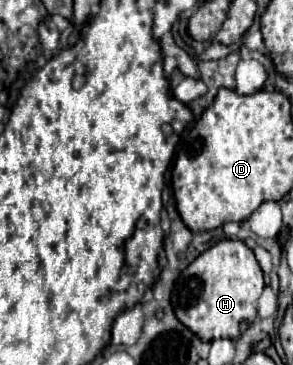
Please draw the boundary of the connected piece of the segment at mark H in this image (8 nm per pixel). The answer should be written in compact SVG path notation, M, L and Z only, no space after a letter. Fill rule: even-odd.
M221 240L191 262L173 288L175 316L203 342L213 338L239 338L241 330L257 316L257 300L263 292L263 270L253 250L243 240Z

